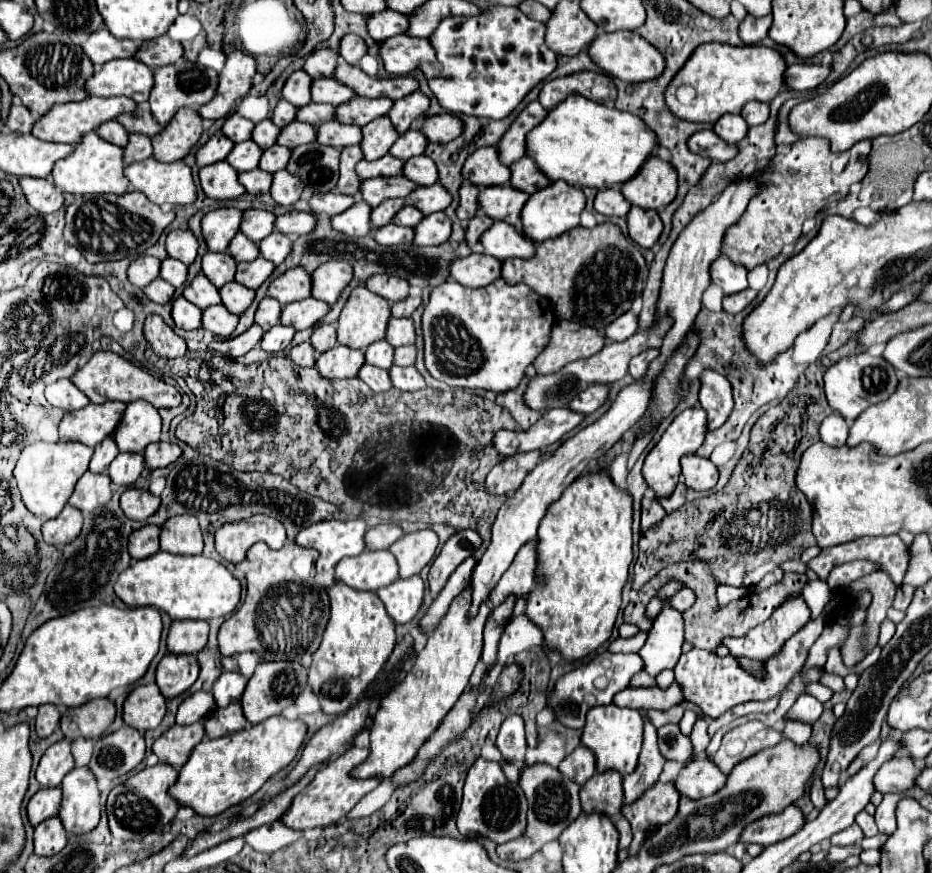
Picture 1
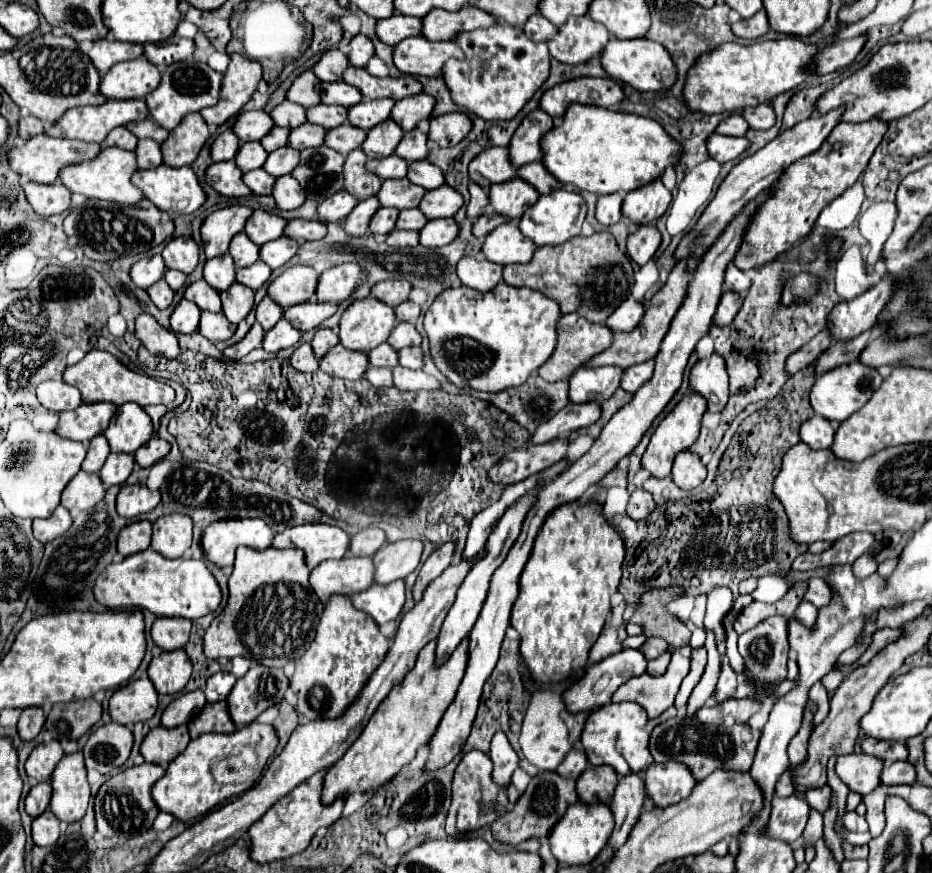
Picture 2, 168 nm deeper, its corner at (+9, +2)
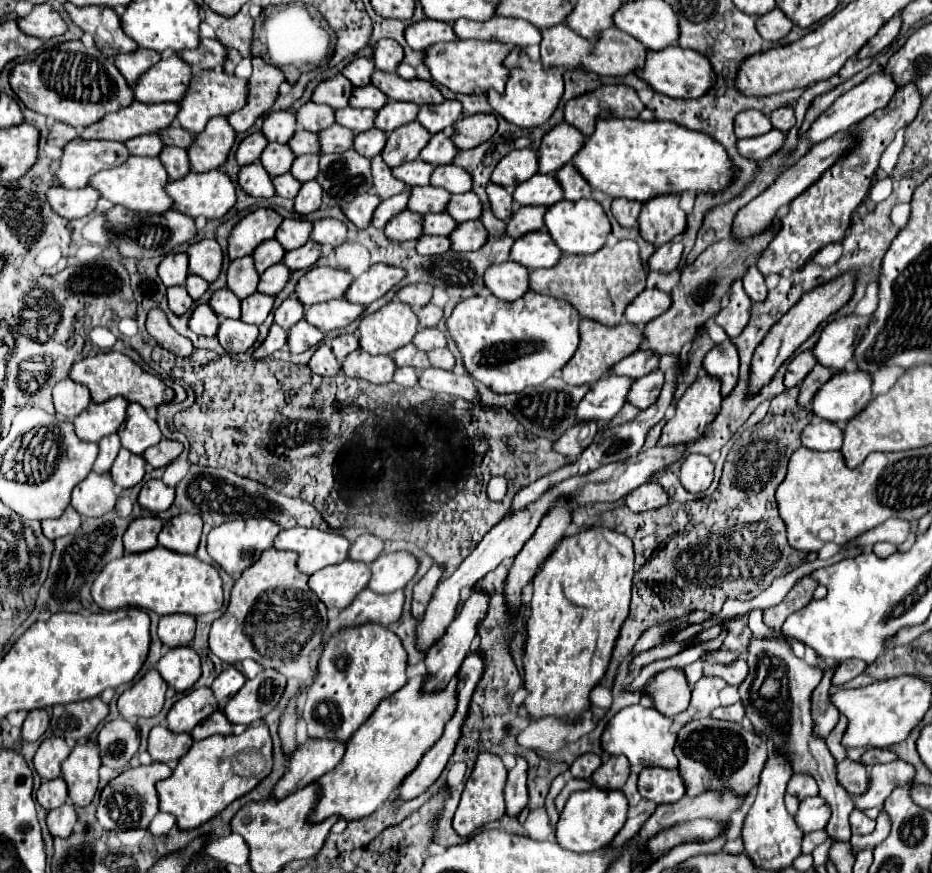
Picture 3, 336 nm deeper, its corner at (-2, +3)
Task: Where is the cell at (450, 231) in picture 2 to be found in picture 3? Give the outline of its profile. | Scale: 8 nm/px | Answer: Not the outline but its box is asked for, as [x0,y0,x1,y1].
[449,220,487,252]

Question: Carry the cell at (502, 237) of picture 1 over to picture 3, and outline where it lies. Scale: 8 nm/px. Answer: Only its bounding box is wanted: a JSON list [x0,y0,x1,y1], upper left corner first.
[511,230,563,270]

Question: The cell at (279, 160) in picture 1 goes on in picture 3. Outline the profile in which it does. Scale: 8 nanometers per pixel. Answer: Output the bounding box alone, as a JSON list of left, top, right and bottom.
[291,154,319,182]

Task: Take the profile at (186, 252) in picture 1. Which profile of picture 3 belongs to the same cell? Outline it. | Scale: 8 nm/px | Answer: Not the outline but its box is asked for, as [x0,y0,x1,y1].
[189,240,223,282]

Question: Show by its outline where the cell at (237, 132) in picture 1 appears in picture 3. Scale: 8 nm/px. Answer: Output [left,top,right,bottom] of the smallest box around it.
[263,112,297,144]

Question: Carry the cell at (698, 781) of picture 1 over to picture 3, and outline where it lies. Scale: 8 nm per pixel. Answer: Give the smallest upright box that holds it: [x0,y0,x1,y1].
[637,766,685,804]

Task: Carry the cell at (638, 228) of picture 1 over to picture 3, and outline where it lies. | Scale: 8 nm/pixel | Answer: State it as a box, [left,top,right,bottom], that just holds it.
[649,238,683,272]

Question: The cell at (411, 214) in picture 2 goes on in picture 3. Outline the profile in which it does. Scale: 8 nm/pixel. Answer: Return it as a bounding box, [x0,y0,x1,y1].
[423,212,457,236]

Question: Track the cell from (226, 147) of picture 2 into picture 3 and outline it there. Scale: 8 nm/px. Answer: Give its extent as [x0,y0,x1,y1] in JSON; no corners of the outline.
[237,132,269,166]

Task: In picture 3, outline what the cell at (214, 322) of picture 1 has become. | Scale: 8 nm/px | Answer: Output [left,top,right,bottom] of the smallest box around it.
[217,320,259,354]

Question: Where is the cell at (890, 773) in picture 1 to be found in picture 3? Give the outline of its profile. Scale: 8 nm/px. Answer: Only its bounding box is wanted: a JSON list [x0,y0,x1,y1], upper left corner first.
[835,760,869,796]

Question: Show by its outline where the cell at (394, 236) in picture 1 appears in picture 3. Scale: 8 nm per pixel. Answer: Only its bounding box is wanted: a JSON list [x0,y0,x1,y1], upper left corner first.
[417,234,451,256]

